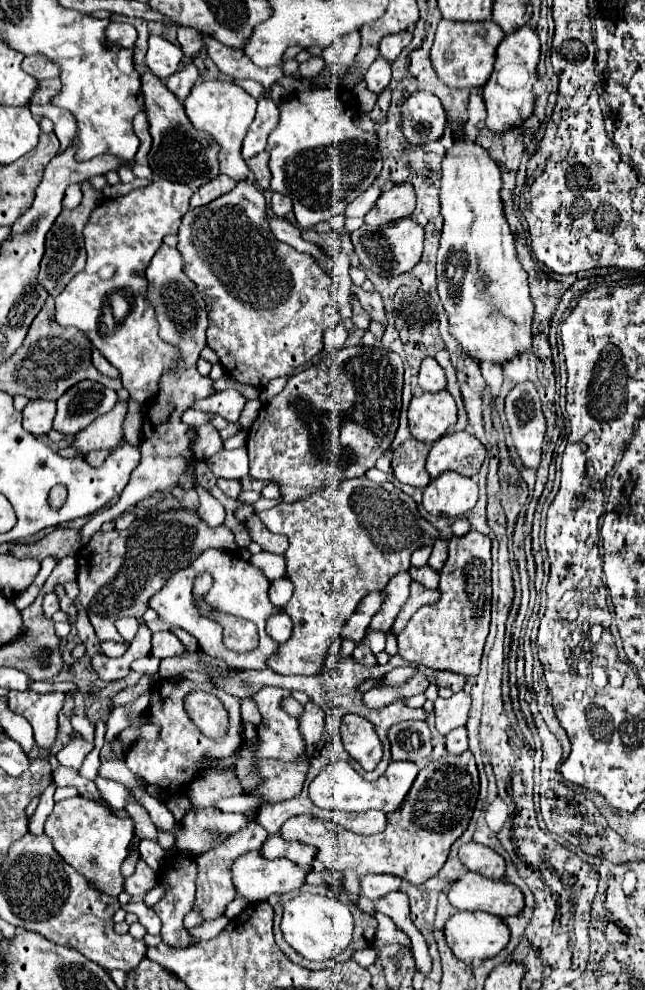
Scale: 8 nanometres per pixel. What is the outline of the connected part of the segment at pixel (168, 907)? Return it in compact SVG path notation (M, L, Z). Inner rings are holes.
M182 854L173 855L167 863L167 866L162 869L160 876L165 876L164 882L169 886L166 895L154 905L154 911L156 915L160 917L162 921L162 931L164 931L164 943L168 947L174 947L174 949L180 949L180 947L190 947L194 941L190 939L190 933L184 929L182 925L182 919L184 915L192 909L192 901L196 899L196 877L197 877L197 862L196 857L186 857Z

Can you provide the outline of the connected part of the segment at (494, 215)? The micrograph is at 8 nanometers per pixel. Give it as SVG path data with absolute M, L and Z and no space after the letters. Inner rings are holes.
M464 127L454 129L454 133L456 145L452 145L446 151L442 163L440 201L444 229L438 249L438 295L448 313L450 333L458 339L464 353L468 353L474 361L492 361L502 365L510 361L514 355L524 353L532 347L530 327L534 305L528 291L528 275L518 261L514 237L502 211L502 177L496 161L488 155L488 151L482 145L478 145L466 135Z

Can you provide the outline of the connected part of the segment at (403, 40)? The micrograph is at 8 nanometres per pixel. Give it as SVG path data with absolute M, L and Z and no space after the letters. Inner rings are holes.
M400 31L396 35L388 35L388 37L384 37L380 41L380 55L388 57L388 61L392 63L410 41L412 41L412 33L410 31Z

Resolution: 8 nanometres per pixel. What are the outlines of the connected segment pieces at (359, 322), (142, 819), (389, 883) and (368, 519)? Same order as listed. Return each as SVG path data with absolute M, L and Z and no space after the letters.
M352 297L352 305L354 305L354 311L352 311L352 323L358 327L358 329L368 329L368 323L370 323L370 317L368 313L360 307L360 303L356 301L356 297Z
M130 795L130 803L126 807L126 811L130 813L132 821L134 821L134 833L138 839L156 839L156 825L152 823L148 811L134 799L134 795Z
M366 875L360 879L360 891L368 899L384 897L390 891L398 891L402 887L402 879L394 875Z
M366 477L342 481L338 487L324 487L324 489L320 489L320 491L316 491L314 495L310 495L308 499L302 499L302 501L296 501L296 503L278 503L278 505L274 505L272 509L260 511L260 513L256 513L256 515L258 515L260 521L266 525L268 531L272 531L272 533L286 533L288 543L290 543L290 545L288 545L288 551L284 553L286 565L288 565L286 577L294 583L296 589L294 589L294 595L292 595L290 603L286 605L286 613L290 615L290 619L292 619L292 623L294 623L294 631L292 631L292 637L290 637L286 643L282 643L282 645L278 647L278 651L266 661L266 665L268 665L272 671L282 673L282 675L316 675L316 673L320 671L322 663L324 663L324 657L326 657L326 651L328 651L330 643L340 637L340 629L342 629L344 623L350 619L350 615L356 611L356 605L358 605L370 591L380 591L380 589L384 589L386 583L392 579L392 575L396 575L396 573L400 573L400 571L406 571L406 569L410 567L410 555L412 555L416 549L420 549L420 545L424 545L426 541L430 541L430 537L424 537L424 535L422 535L422 533L430 533L430 531L426 531L426 529L422 527L422 525L426 525L426 521L424 521L424 517L418 513L414 499L408 497L402 489L398 489L398 487L392 485L390 481L386 481L386 483L374 483L374 481L366 479Z

